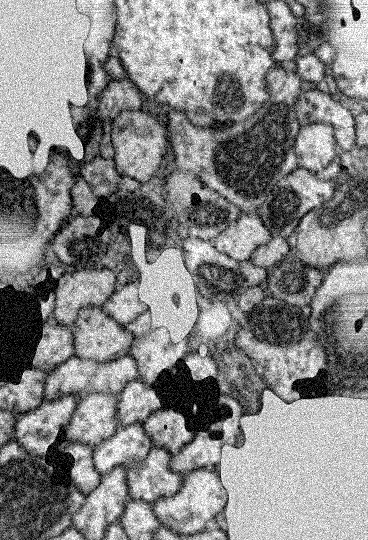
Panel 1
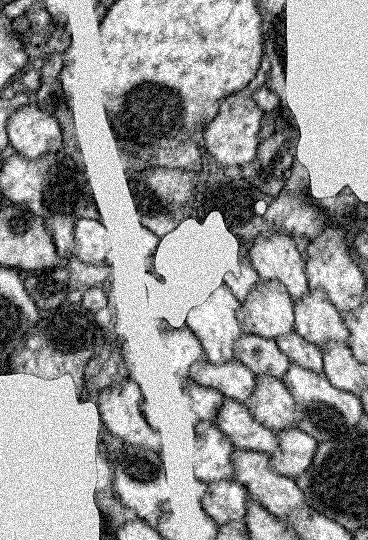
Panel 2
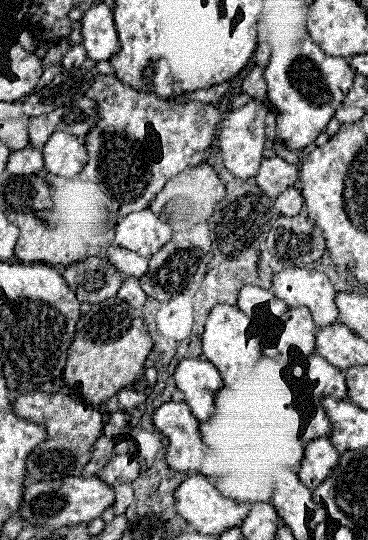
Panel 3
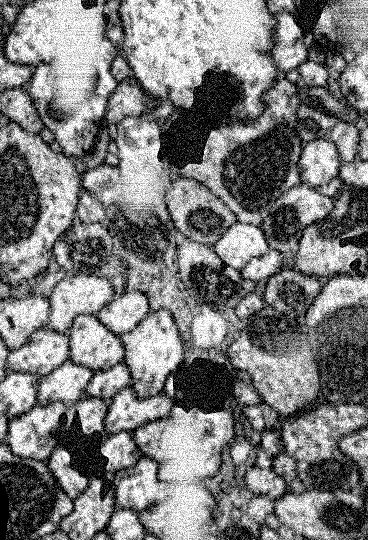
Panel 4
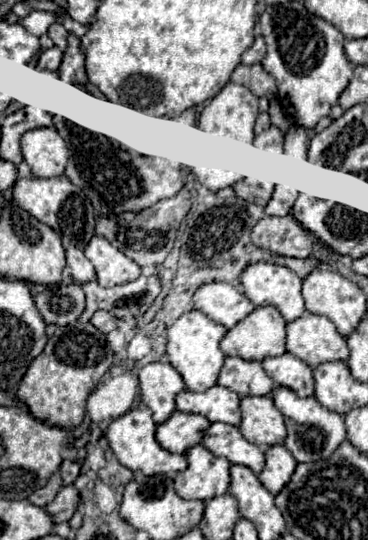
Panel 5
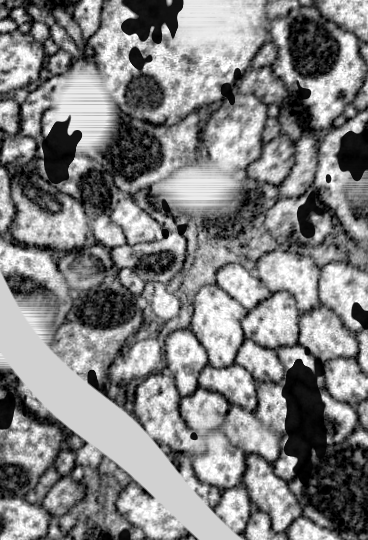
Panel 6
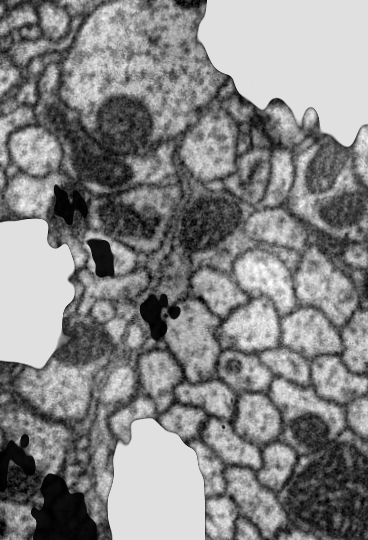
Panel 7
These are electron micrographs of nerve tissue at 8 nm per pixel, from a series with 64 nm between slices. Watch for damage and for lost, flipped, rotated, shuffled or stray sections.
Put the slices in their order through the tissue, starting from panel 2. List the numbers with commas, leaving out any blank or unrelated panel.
2, 7, 5, 6, 1, 4, 3

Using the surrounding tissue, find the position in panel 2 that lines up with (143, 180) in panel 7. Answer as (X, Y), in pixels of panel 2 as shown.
(168, 165)

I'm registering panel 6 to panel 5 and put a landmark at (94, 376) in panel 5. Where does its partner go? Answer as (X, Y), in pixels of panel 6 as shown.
(118, 335)

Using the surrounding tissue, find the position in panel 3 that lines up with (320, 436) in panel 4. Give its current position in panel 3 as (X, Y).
(60, 425)

